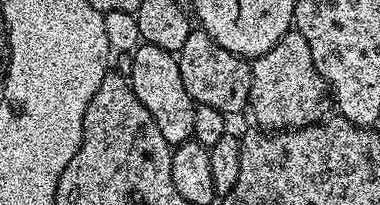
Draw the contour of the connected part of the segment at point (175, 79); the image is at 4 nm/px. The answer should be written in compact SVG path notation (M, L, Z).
M141 43L132 52L134 70L130 77L134 94L138 94L138 102L150 110L150 118L158 122L158 130L162 138L170 145L185 144L192 139L194 130L194 101L182 82L182 70L180 61L175 55L162 50L153 44Z

